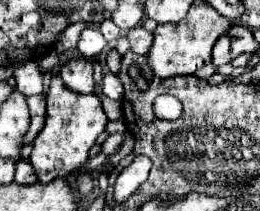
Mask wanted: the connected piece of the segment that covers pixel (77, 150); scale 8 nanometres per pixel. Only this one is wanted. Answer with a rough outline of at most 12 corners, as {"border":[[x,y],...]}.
{"border":[[54,75],[30,163],[40,181],[76,173],[108,117]]}

